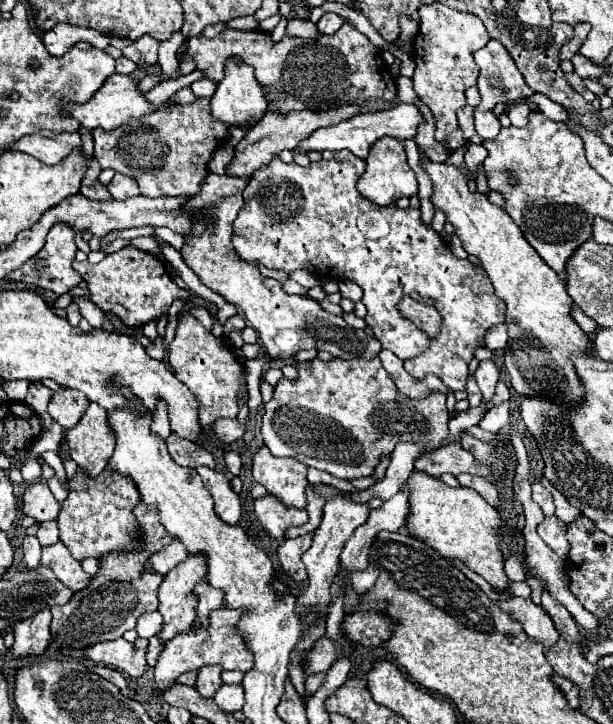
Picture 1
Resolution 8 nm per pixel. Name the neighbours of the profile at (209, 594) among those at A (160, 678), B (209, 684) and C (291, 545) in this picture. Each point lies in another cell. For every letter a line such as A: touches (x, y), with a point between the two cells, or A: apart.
A: touches (208, 617)
B: apart
C: apart

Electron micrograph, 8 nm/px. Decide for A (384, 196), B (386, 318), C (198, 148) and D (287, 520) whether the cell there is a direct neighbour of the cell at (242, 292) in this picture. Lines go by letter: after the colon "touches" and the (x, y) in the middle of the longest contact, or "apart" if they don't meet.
A: apart
B: touches (232, 229)
C: touches (200, 184)
D: apart

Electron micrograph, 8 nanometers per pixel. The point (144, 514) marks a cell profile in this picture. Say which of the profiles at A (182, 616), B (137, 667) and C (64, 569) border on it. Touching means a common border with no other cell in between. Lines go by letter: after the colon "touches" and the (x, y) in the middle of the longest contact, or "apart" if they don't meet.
A: touches (156, 592)
B: touches (101, 641)
C: touches (84, 586)

